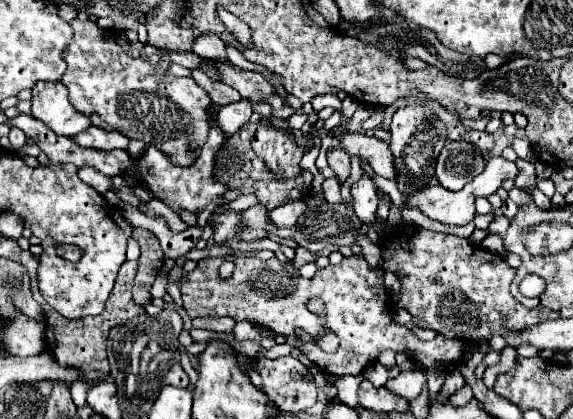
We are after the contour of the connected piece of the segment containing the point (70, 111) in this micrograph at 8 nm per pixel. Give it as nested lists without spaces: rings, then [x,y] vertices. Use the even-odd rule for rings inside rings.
[[[38,82],[32,88],[32,116],[60,136],[76,136],[92,126],[86,114],[70,106],[68,88],[62,82]]]

